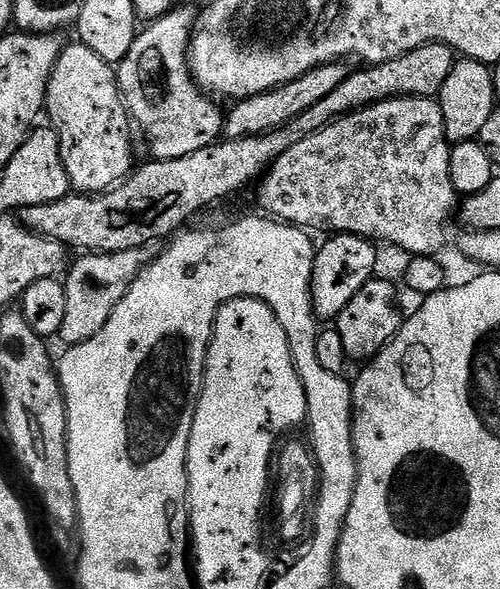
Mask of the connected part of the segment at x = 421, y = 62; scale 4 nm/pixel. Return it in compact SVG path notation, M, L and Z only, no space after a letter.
M440 42L421 44L421 48L405 52L405 56L359 68L363 70L352 69L345 81L337 84L321 104L313 104L313 108L301 112L297 120L289 120L289 124L280 130L261 134L258 138L227 138L189 156L147 160L140 170L139 167L132 169L118 186L102 194L72 192L61 200L53 200L53 204L33 204L18 211L17 217L35 234L62 242L72 251L79 250L75 252L112 254L141 248L163 238L170 239L190 223L187 221L198 210L245 189L251 181L254 183L270 170L290 146L301 144L301 140L344 118L352 110L364 110L366 106L390 98L435 98L441 88L445 88L445 80L449 80L449 72L453 72L456 61L455 49L451 46Z

